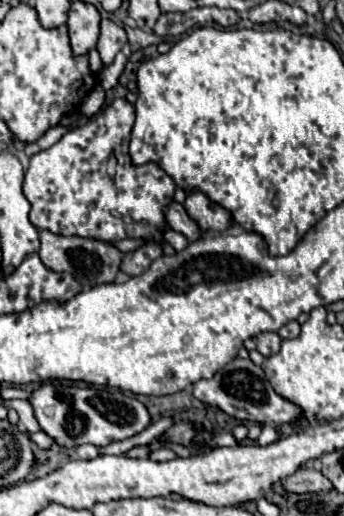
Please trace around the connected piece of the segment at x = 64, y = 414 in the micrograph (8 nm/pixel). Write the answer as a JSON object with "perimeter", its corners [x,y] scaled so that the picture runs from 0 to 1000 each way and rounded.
{"perimeter":[[[122,744],[87,760],[81,779],[99,791],[99,806],[122,837],[192,872],[209,872],[233,860],[308,864],[331,853],[366,853],[413,837],[436,818],[436,802],[419,783],[349,756],[279,756],[227,748],[180,752],[174,744]]]}

